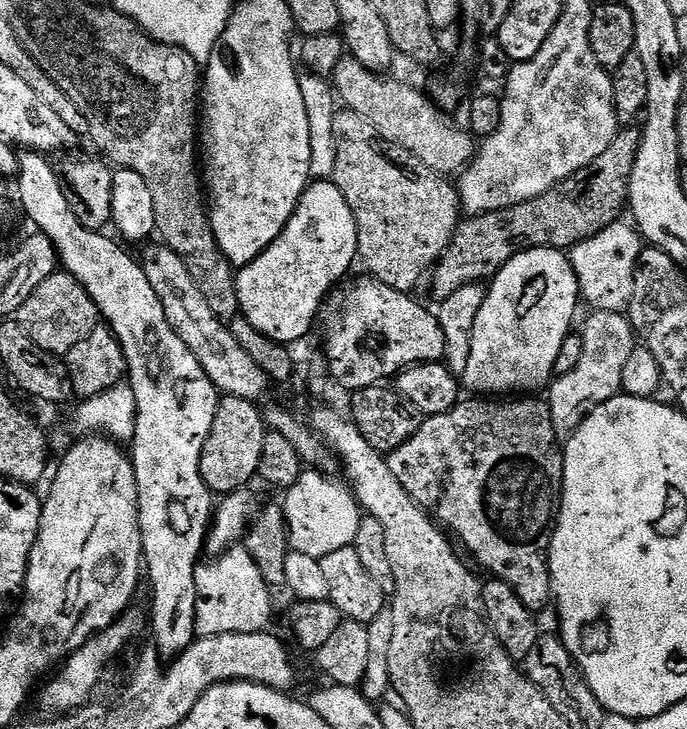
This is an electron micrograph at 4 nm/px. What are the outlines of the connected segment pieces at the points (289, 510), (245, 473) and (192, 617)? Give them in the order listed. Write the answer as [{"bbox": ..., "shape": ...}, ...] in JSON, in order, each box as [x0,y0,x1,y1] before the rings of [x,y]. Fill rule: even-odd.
[{"bbox":[282,471,362,560],"shape":[[[301,471],[282,499],[289,549],[298,554],[310,554],[310,558],[315,560],[334,554],[334,550],[353,547],[362,519],[362,509],[351,491],[343,483],[327,480],[320,472],[323,471]]]},{"bbox":[200,396,266,494],"shape":[[[224,396],[214,414],[214,424],[210,426],[210,434],[206,438],[206,446],[202,446],[200,473],[206,486],[214,494],[238,492],[249,487],[248,483],[257,479],[260,470],[260,447],[266,435],[266,425],[261,409],[251,400]]]},{"bbox":[140,524,209,658],"shape":[[[140,524],[140,529],[144,551],[142,564],[146,569],[147,583],[148,580],[152,583],[152,636],[156,639],[155,651],[161,657],[175,658],[197,639],[194,574],[209,526],[200,528],[200,524]]]}]

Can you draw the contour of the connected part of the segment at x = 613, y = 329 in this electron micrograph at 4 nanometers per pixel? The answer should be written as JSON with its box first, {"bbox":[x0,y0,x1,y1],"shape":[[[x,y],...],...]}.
{"bbox":[546,311,634,438],"shape":[[[593,311],[591,315],[580,336],[580,357],[576,365],[565,376],[557,375],[547,389],[546,403],[554,430],[560,438],[571,436],[593,408],[617,396],[621,391],[622,366],[626,364],[626,358],[630,358],[634,347],[634,333],[625,313]]]}

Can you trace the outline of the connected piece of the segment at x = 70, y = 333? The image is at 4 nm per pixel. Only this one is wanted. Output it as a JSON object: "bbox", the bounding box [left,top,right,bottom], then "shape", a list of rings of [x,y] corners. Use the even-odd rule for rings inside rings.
{"bbox":[18,270,101,354],"shape":[[[57,270],[46,278],[42,286],[38,286],[38,290],[34,290],[30,298],[26,298],[18,313],[18,322],[24,327],[26,334],[34,338],[34,342],[42,346],[42,350],[53,354],[67,354],[74,350],[74,346],[78,346],[82,338],[96,329],[100,319],[101,314],[87,290],[69,272],[63,270]]]}

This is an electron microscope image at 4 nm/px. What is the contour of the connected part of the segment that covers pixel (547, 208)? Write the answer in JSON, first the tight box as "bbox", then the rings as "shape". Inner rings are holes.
{"bbox":[430,127,640,301],"shape":[[[621,127],[614,142],[610,142],[590,166],[569,180],[561,180],[546,194],[497,212],[481,212],[461,219],[448,249],[440,255],[430,273],[433,301],[450,298],[454,290],[467,284],[491,281],[500,267],[520,252],[531,248],[571,250],[575,244],[606,230],[608,224],[617,223],[621,219],[620,211],[625,211],[628,203],[630,174],[634,170],[634,158],[638,158],[640,134],[639,127]]]}

